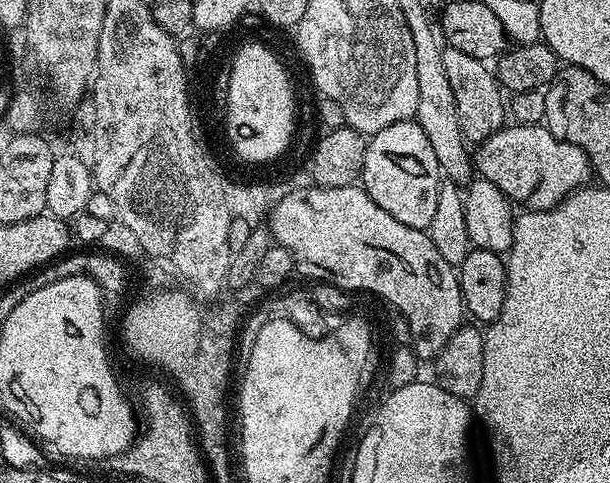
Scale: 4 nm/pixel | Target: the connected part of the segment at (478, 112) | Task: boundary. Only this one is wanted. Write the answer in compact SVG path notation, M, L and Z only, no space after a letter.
M451 48L445 49L443 53L442 63L446 68L447 79L450 80L451 91L454 92L462 136L469 144L485 142L491 134L498 132L506 124L505 91L485 59L466 56L466 52L458 52Z

